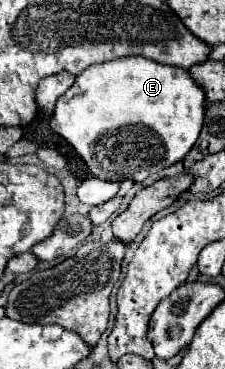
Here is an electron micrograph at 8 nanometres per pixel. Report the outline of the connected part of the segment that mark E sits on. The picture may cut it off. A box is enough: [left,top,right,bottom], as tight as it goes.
[51,57,205,181]

